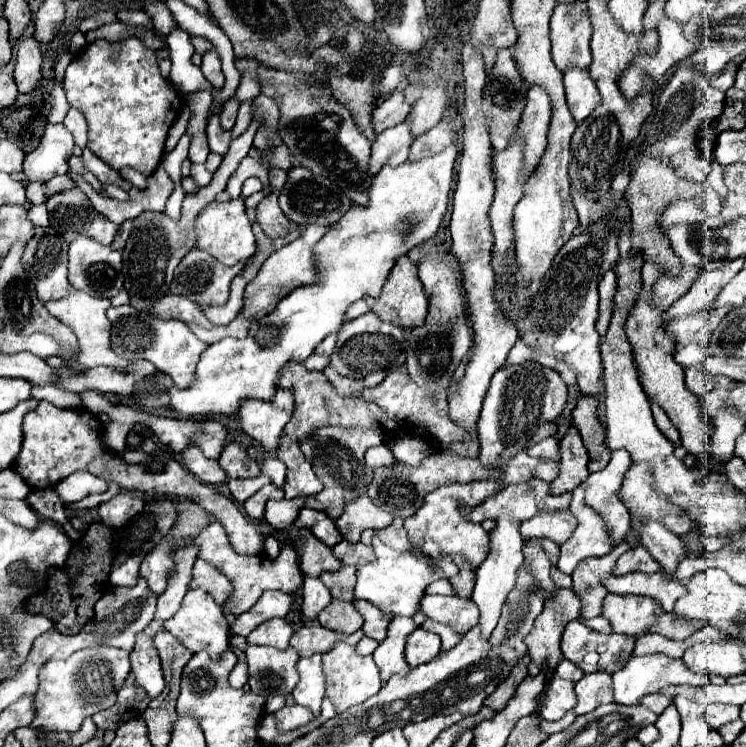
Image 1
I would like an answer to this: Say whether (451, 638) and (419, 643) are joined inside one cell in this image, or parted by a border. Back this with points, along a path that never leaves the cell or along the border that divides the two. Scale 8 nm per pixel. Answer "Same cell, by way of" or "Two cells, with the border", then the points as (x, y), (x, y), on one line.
Two cells, with the border (421, 627), (424, 630), (436, 633), (438, 634), (438, 636), (440, 636), (441, 651)

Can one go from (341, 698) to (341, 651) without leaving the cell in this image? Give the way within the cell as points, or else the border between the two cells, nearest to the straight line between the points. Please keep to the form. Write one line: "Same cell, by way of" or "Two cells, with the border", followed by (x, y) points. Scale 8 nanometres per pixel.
Same cell, by way of (345, 696)

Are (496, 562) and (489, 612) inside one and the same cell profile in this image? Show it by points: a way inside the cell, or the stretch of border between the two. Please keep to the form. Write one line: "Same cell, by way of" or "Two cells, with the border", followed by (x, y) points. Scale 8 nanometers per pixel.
Same cell, by way of (493, 586)

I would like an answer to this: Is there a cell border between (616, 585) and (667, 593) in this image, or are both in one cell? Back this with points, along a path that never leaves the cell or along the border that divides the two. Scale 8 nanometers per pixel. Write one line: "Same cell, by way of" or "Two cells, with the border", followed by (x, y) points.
Same cell, by way of (635, 588)

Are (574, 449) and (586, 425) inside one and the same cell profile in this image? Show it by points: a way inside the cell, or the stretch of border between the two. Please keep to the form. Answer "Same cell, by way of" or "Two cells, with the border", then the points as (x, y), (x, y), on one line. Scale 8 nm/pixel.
Two cells, with the border (572, 427), (582, 437), (582, 442), (589, 456), (588, 470), (591, 473)

